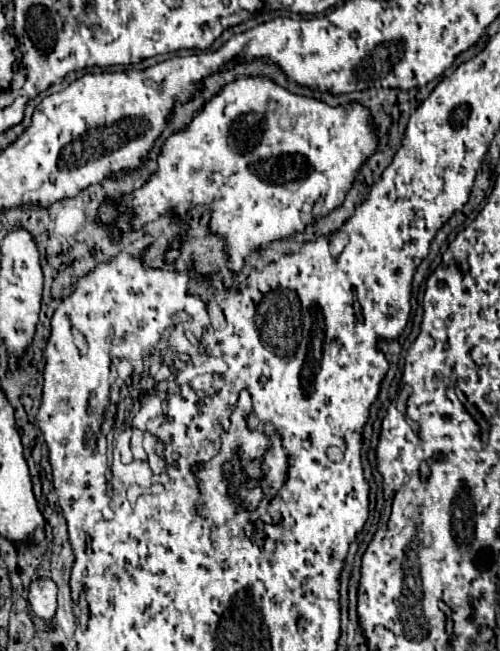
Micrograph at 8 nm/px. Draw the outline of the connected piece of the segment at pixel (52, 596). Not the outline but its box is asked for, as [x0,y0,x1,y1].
[29,579,57,619]

